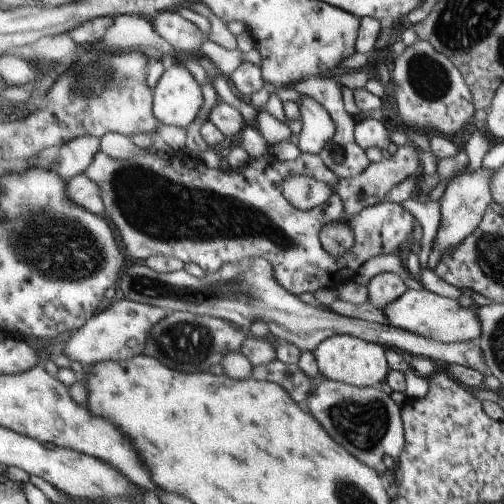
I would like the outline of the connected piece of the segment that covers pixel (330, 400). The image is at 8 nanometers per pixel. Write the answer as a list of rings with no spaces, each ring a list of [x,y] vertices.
[[[323,379],[313,388],[307,399],[308,412],[322,424],[322,428],[346,448],[352,456],[376,471],[395,464],[405,444],[402,408],[392,400],[389,391],[372,387],[357,388],[334,380]]]

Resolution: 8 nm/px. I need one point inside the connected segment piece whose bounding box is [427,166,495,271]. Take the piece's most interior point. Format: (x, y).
(466, 198)

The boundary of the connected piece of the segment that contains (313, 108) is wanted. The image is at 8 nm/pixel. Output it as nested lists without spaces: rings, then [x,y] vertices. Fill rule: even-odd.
[[[301,94],[304,108],[300,109],[302,132],[297,152],[319,155],[322,148],[335,136],[335,125],[328,112],[314,98]]]

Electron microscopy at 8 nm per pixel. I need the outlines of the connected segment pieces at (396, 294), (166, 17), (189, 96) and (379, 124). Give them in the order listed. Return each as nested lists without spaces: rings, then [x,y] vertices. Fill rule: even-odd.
[[[390,272],[375,275],[368,282],[367,287],[368,302],[380,309],[393,304],[393,301],[402,297],[402,294],[409,290],[405,281],[399,275]]]
[[[159,11],[151,19],[153,30],[170,46],[189,56],[198,55],[206,36],[192,22],[174,11]]]
[[[177,61],[153,88],[153,116],[163,125],[187,129],[200,110],[202,99],[200,84]]]
[[[364,119],[355,124],[353,130],[355,142],[364,150],[371,147],[380,149],[383,153],[390,152],[393,147],[387,121]]]

